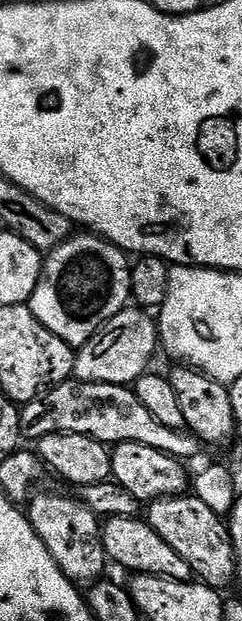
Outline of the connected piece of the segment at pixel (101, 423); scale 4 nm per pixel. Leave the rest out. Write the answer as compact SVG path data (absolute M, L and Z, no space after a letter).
M69 378L61 384L40 393L36 399L20 408L20 435L25 441L41 440L46 434L86 434L98 442L115 446L126 442L138 442L142 446L154 446L162 454L170 454L175 460L188 462L202 449L202 441L187 430L170 430L162 426L142 402L135 391L126 384L86 382Z

